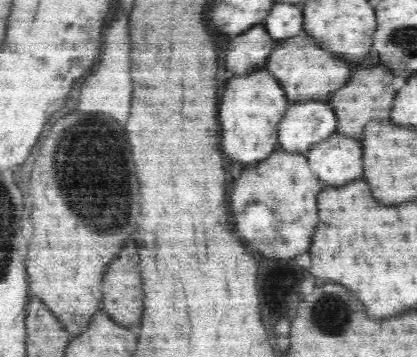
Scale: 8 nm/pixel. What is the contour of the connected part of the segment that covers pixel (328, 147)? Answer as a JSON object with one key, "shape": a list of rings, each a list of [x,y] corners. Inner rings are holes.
{"shape":[[[333,133],[309,149],[309,164],[319,180],[331,186],[343,186],[347,180],[363,176],[361,142]]]}

